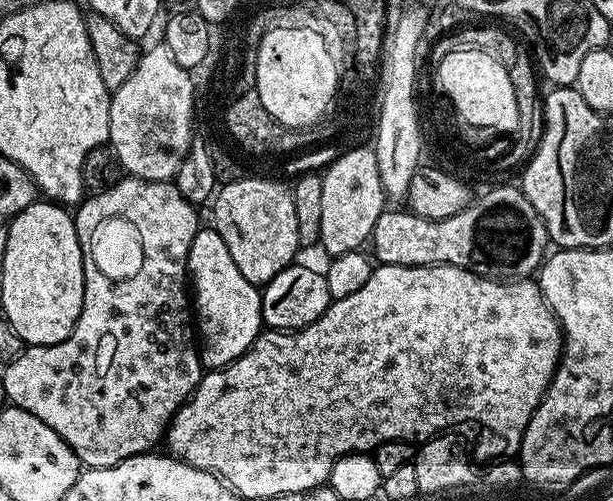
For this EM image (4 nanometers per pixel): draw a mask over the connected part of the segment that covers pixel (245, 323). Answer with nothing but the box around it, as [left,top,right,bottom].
[186,226,264,371]

